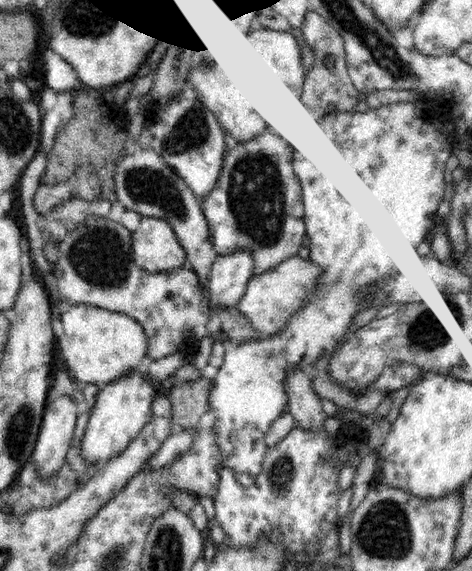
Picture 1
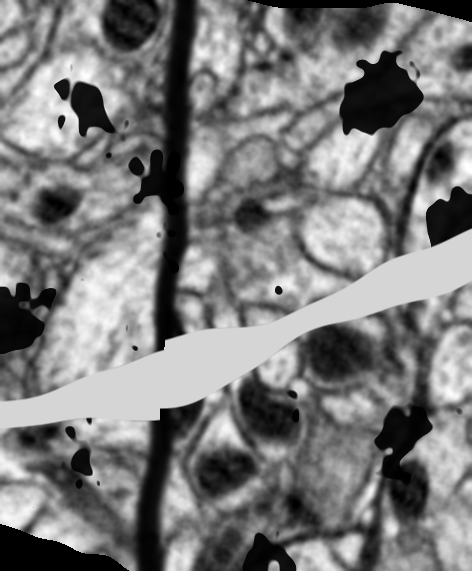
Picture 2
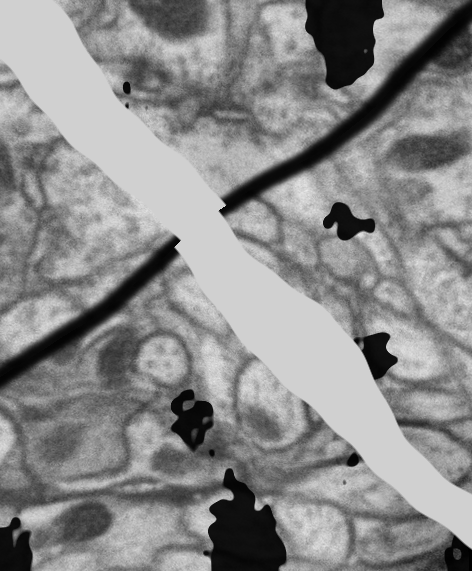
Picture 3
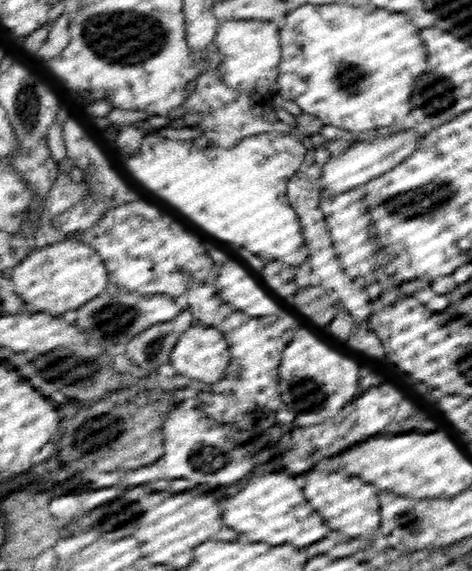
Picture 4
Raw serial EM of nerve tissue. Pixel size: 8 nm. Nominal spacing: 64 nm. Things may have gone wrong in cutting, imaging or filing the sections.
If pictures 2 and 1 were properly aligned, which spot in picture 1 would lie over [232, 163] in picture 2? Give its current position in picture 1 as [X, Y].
[209, 397]

